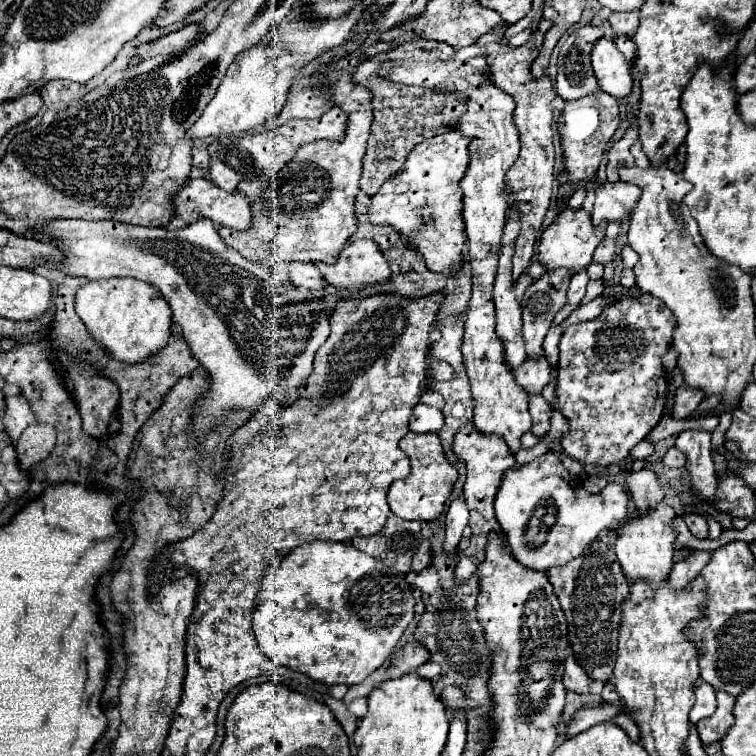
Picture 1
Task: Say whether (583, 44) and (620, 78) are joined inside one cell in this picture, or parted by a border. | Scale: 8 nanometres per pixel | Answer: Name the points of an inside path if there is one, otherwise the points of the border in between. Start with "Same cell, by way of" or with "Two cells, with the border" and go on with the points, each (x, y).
Two cells, with the border (599, 90), (599, 85), (592, 69), (591, 54), (594, 43), (597, 43), (598, 39), (606, 36)

